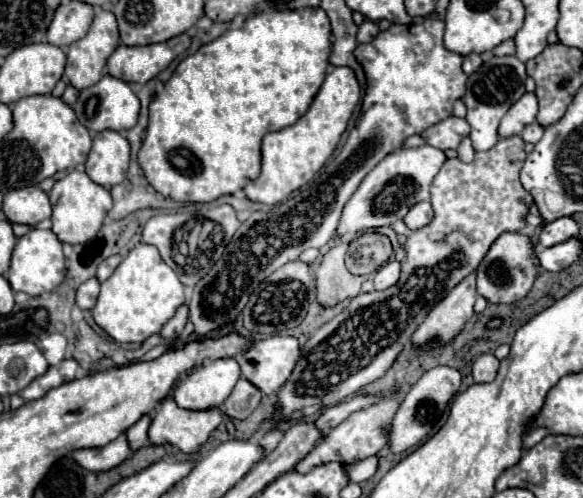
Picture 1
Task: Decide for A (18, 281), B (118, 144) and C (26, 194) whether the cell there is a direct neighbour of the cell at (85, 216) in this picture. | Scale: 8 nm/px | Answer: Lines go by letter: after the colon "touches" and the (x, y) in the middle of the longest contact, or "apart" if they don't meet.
A: touches (54, 234)
B: touches (93, 180)
C: touches (51, 207)

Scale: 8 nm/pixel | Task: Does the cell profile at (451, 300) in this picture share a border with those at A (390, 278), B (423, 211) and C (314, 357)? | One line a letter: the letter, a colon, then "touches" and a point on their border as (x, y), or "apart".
A: apart
B: apart
C: touches (436, 304)

